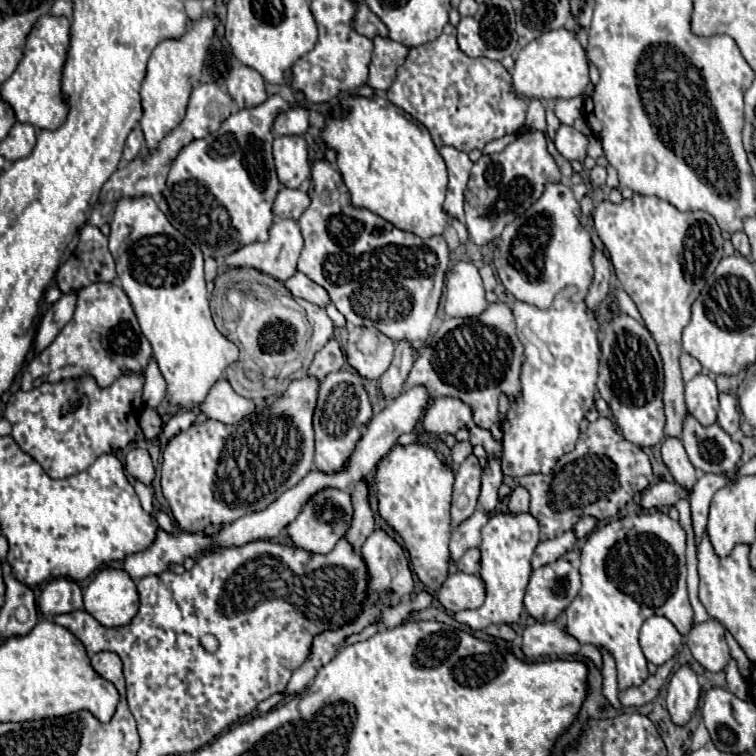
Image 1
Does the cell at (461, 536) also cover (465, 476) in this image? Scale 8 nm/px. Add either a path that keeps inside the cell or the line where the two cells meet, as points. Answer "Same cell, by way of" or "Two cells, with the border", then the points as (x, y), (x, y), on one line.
Two cells, with the border (453, 528), (456, 528), (458, 525), (460, 525), (460, 523), (462, 523), (462, 521), (468, 519), (468, 517), (471, 517), (479, 508)

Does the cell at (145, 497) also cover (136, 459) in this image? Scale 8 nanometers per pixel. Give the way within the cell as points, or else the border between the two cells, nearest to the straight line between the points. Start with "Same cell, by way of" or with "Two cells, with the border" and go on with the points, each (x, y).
Two cells, with the border (127, 474), (132, 475), (132, 477), (136, 477), (136, 479), (139, 479), (140, 481), (142, 481), (142, 483), (145, 483), (146, 485), (151, 485)

